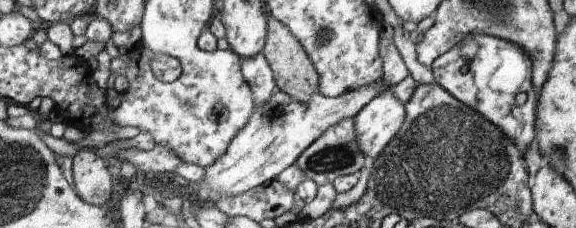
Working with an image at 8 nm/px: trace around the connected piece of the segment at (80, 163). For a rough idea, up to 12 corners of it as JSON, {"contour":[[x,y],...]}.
{"contour":[[88,148],[73,159],[74,187],[94,206],[112,195],[104,161]]}

